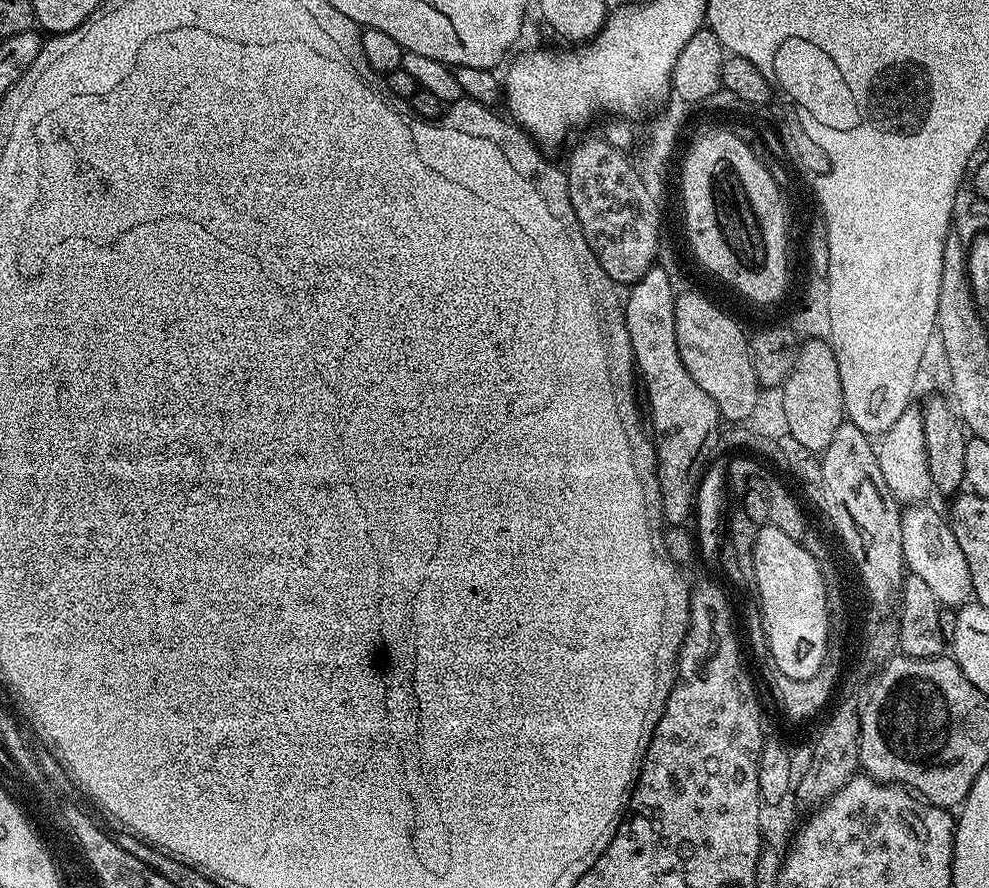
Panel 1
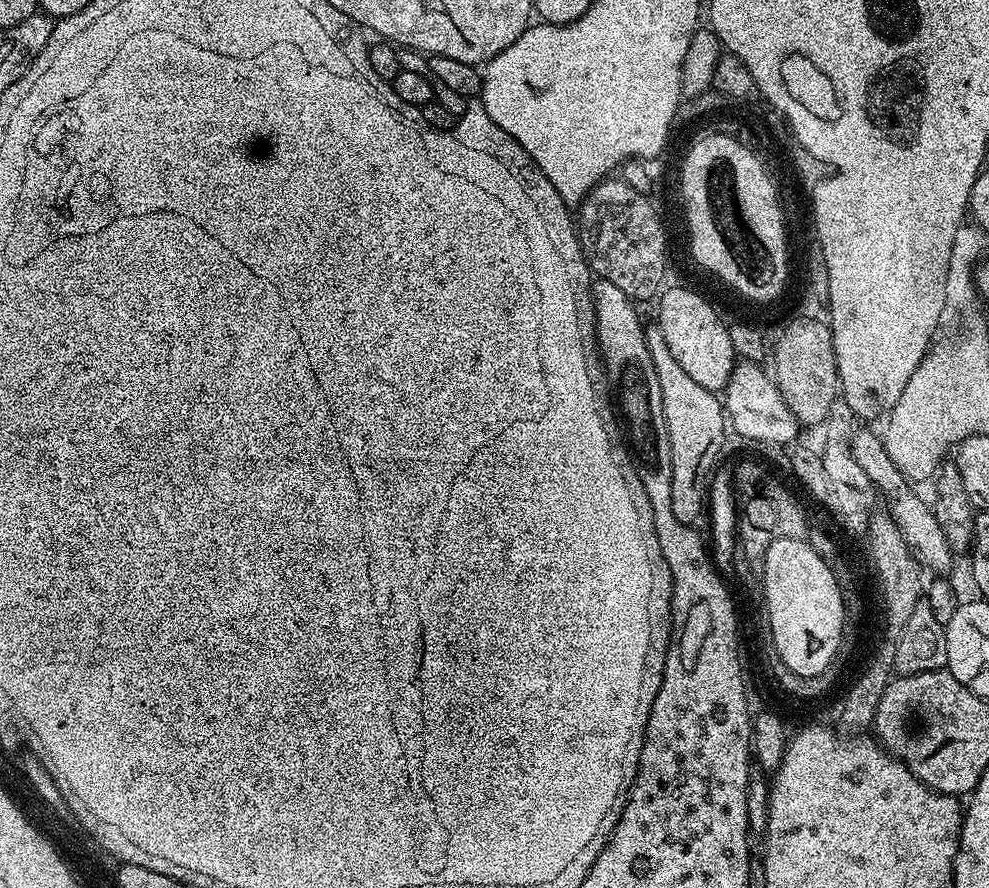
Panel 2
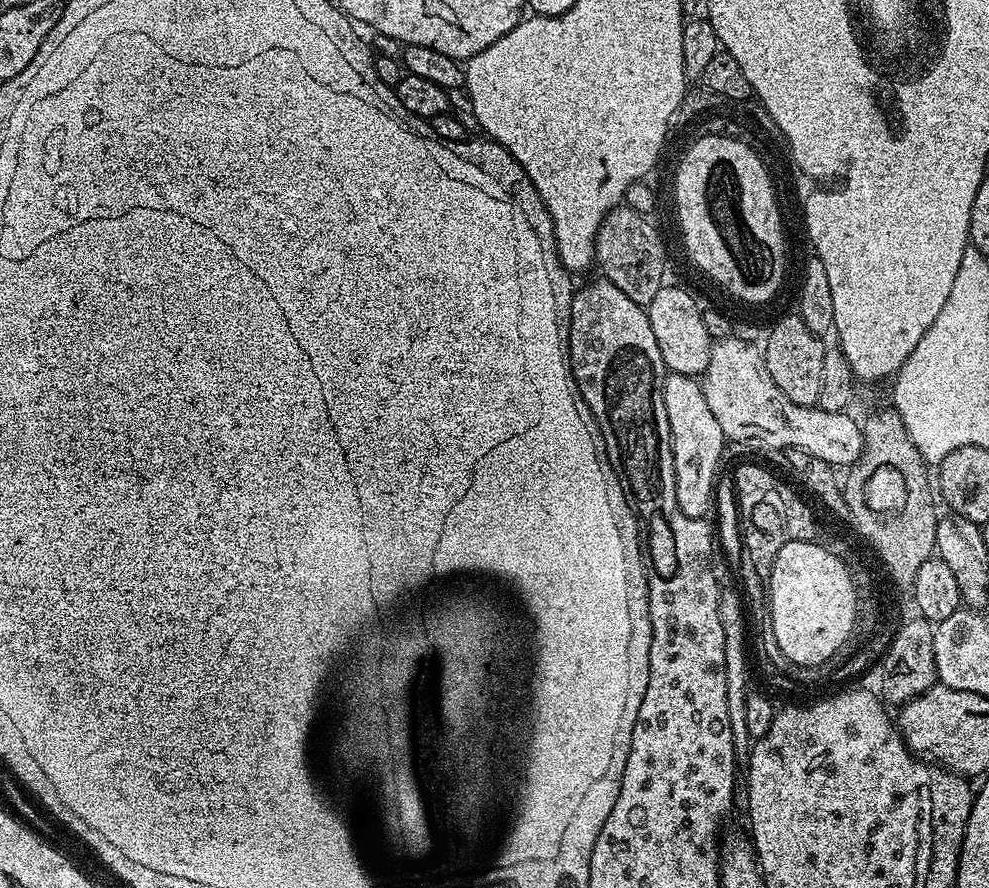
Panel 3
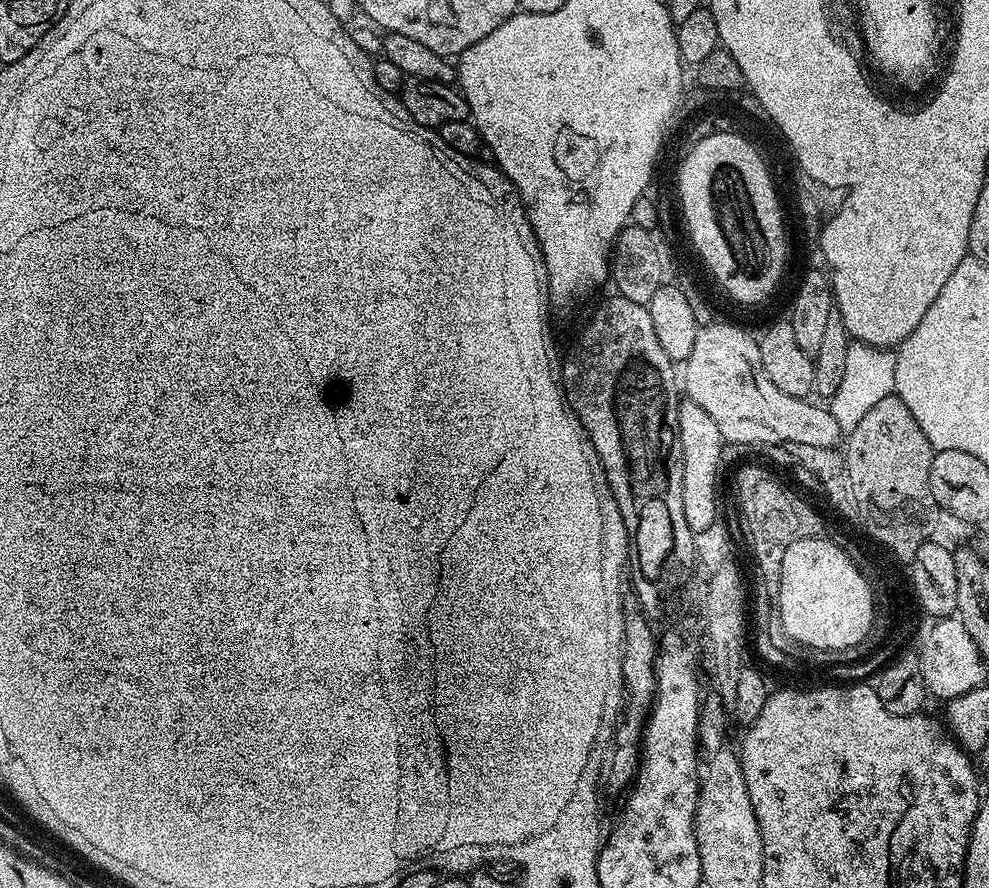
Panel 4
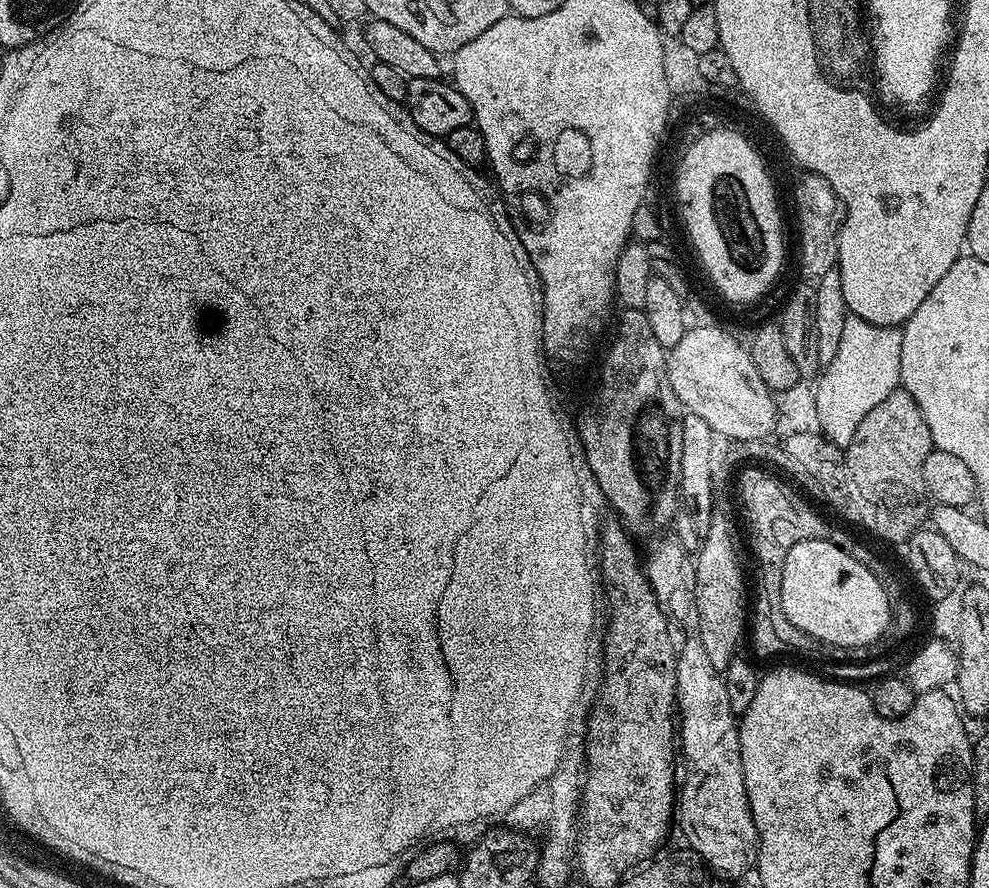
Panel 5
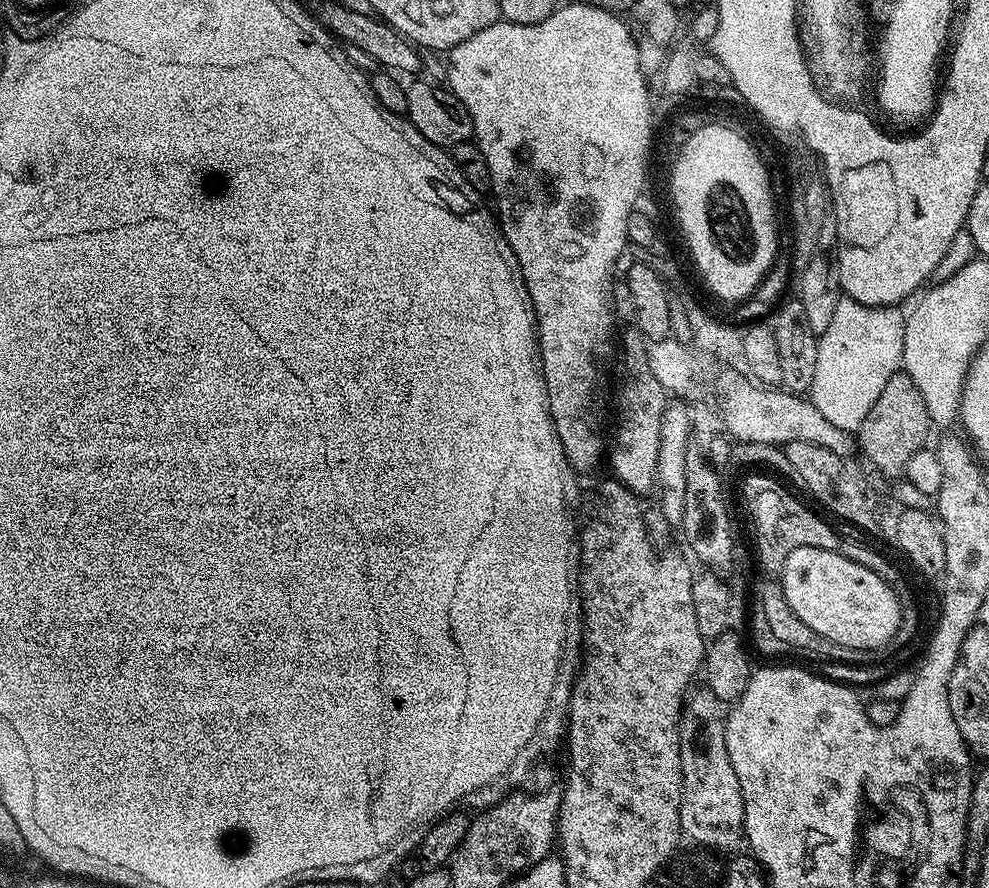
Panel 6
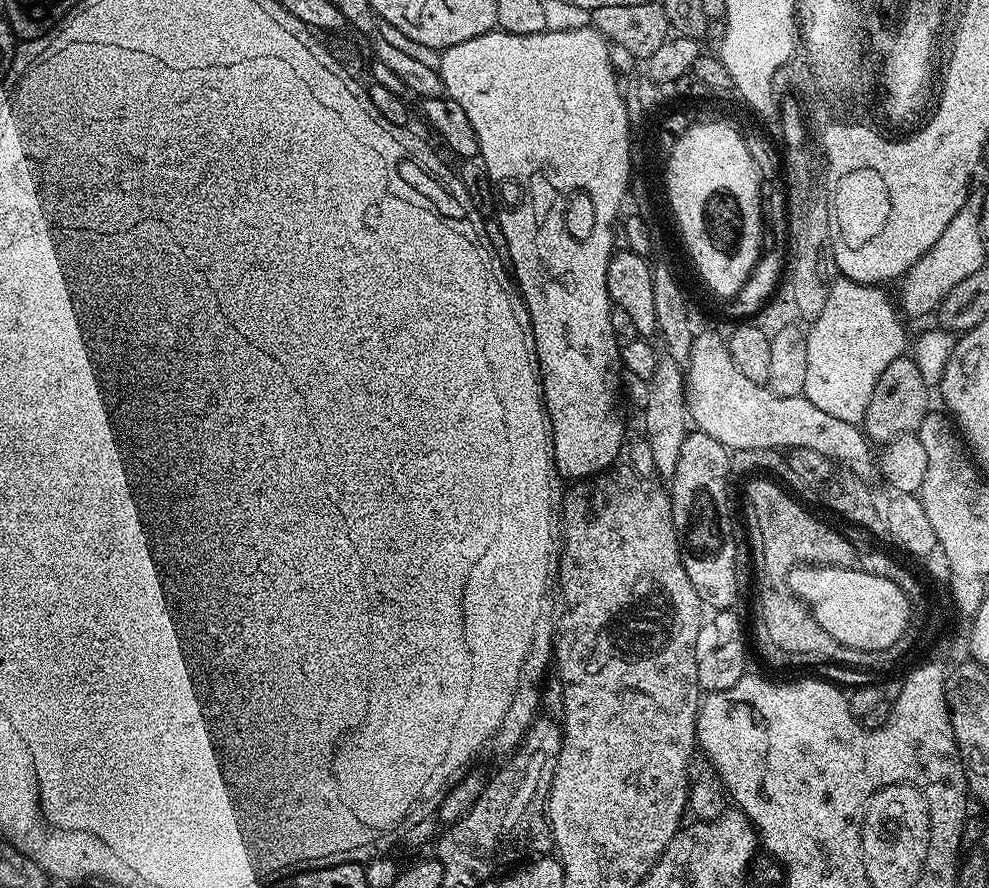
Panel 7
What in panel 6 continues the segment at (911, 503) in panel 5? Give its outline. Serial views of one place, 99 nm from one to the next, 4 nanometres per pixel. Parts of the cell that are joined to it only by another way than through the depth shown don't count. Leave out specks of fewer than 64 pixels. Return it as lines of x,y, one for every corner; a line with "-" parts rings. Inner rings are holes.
901,370
886,382
873,409
862,420
862,426
856,433
856,444
876,469
896,478
907,469
910,458
925,447
929,428
932,428
932,421
924,396
920,394
914,380

